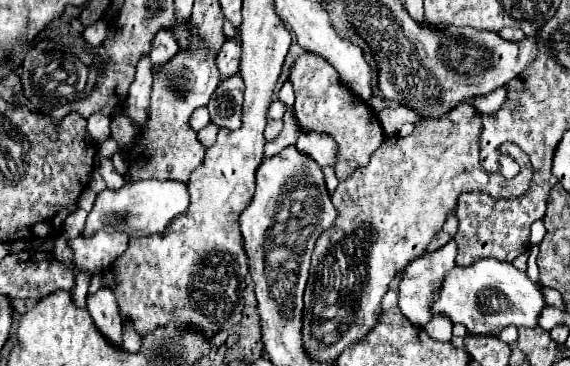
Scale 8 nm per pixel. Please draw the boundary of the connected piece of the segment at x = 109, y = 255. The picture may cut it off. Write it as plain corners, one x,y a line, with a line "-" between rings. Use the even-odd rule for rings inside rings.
98,232
90,240
84,238
68,240
68,246
74,252
76,270
96,274
106,270
126,250
128,234

